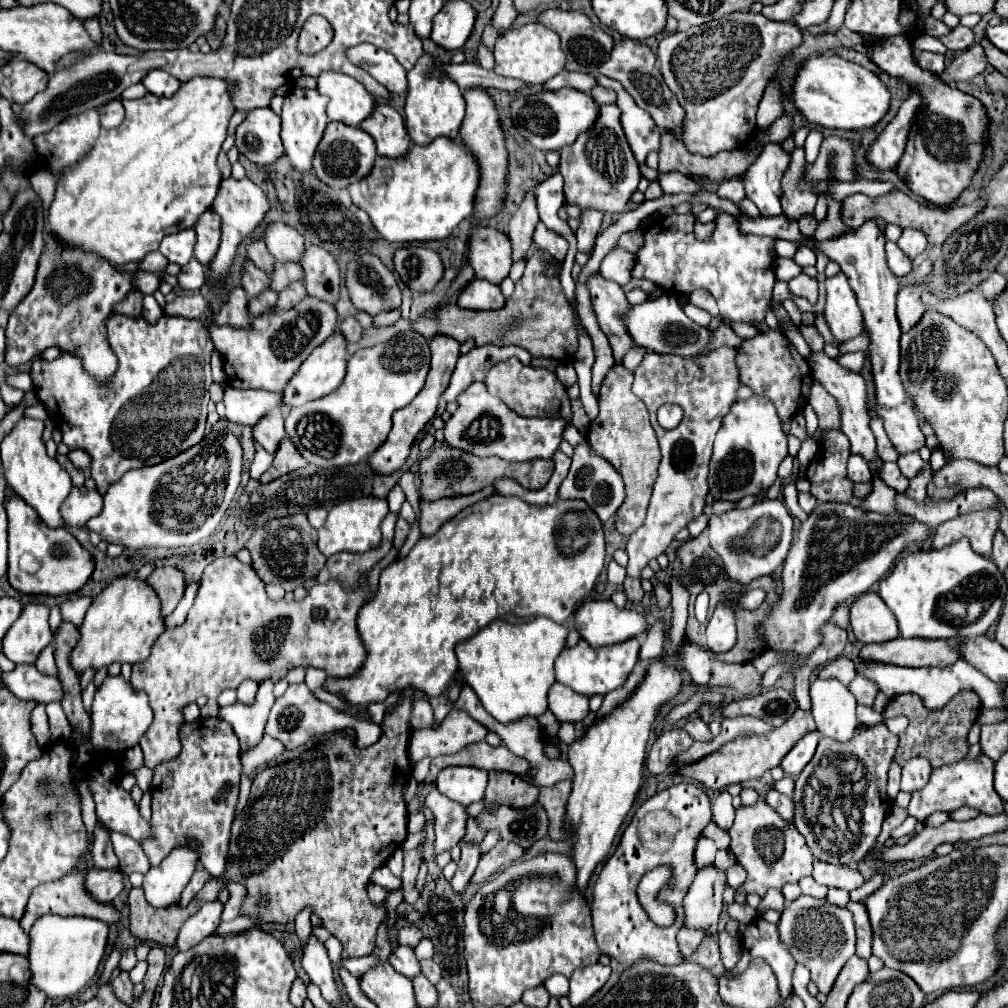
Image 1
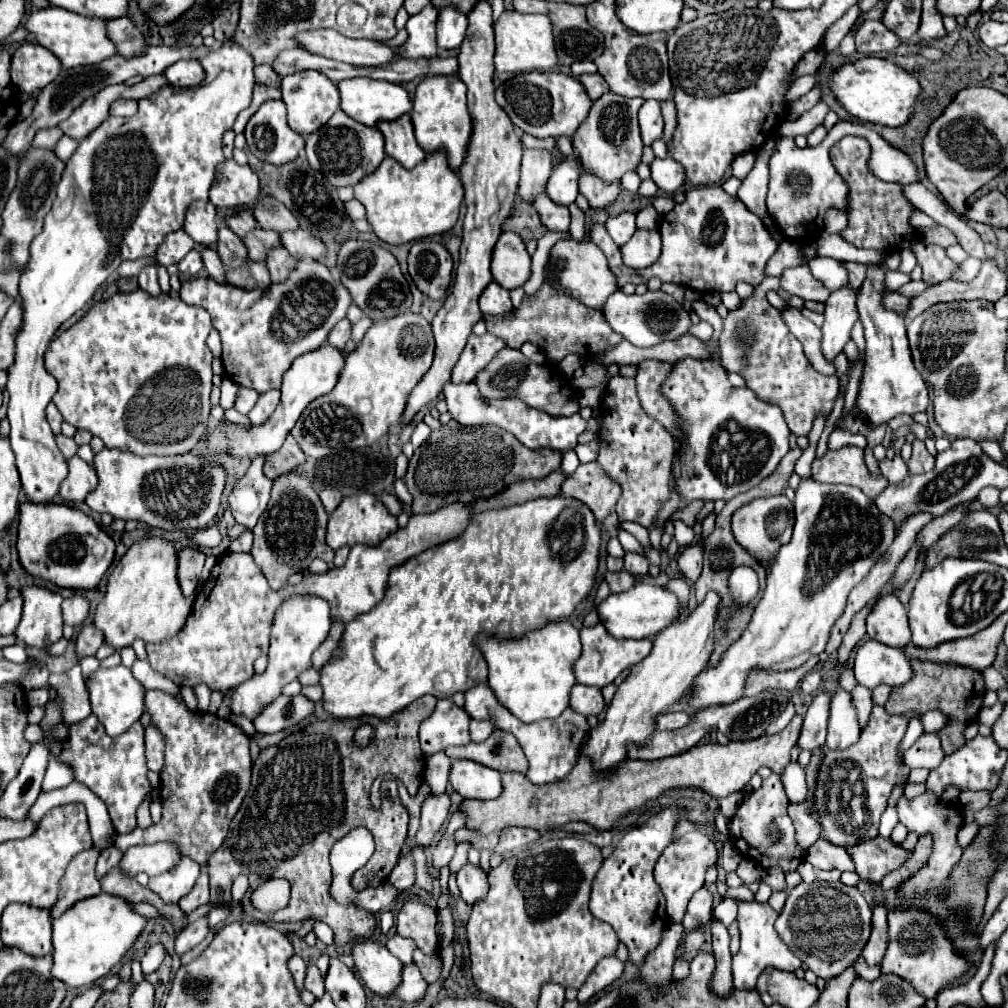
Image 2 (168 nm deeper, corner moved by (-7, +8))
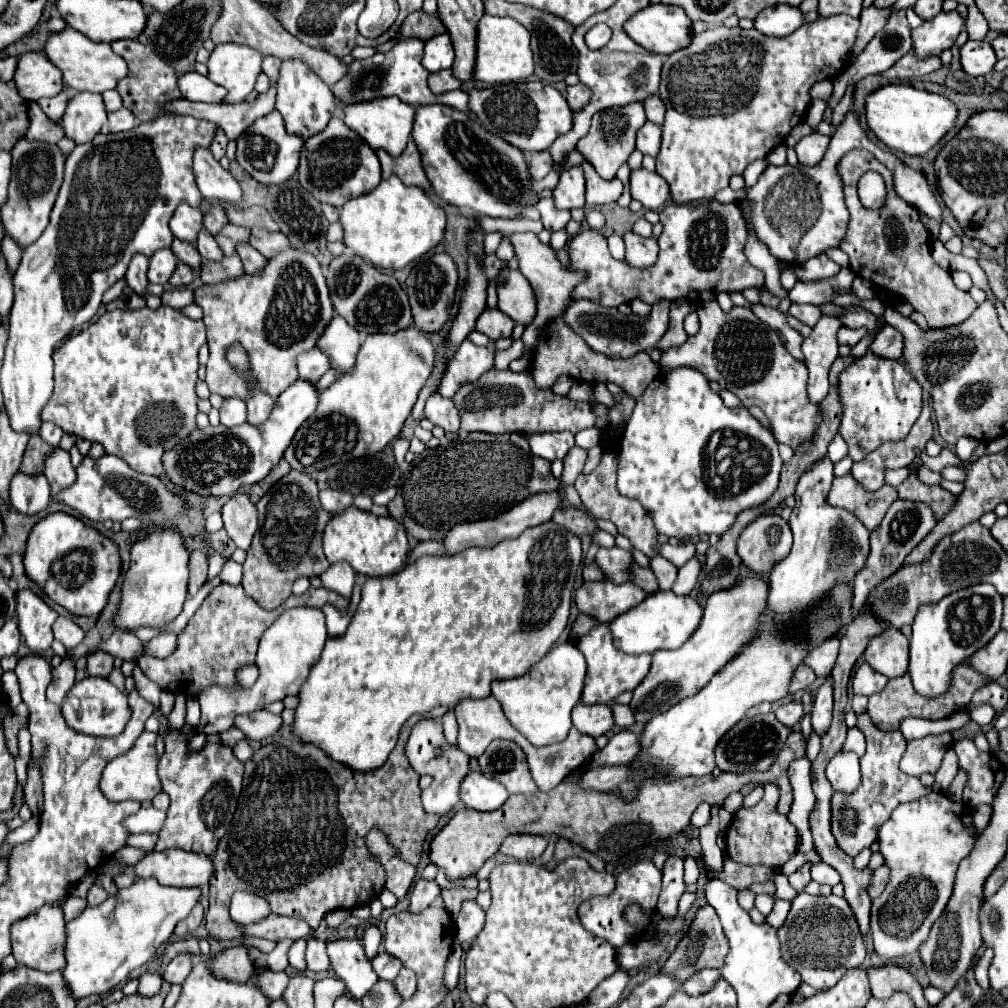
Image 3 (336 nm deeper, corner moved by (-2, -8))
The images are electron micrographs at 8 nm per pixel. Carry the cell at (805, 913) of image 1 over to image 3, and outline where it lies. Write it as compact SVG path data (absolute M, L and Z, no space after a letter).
M799 892L791 902L785 924L777 930L777 936L781 942L781 958L801 974L805 984L813 986L815 990L833 988L847 970L859 968L867 956L865 940L859 932L849 902L835 894L809 896Z

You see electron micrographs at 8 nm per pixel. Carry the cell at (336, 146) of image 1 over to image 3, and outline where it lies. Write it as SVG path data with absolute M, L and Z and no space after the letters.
M335 116L329 120L323 132L305 140L297 178L301 186L313 194L315 200L341 208L347 200L377 188L381 182L381 164L375 150L351 128L347 128L339 116Z

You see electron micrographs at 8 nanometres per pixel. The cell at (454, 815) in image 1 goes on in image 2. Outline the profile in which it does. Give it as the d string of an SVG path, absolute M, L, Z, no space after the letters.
M450 836L450 838L442 838L442 840L436 844L436 848L432 850L432 866L434 866L436 870L448 866L448 862L450 862L452 856L454 856L454 848L456 848L456 844L454 844L454 838L452 838L452 836Z

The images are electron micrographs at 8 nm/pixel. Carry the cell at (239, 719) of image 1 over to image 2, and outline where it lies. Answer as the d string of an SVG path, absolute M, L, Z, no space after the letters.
M290 596L274 614L272 632L270 632L270 652L268 652L268 668L262 674L254 674L244 684L230 690L232 704L230 710L234 714L244 714L250 720L272 700L280 696L284 684L298 678L298 674L306 668L312 668L314 650L326 640L330 630L330 606L320 596Z

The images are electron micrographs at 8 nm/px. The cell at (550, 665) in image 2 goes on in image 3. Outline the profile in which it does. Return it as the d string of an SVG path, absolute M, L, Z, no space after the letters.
M559 644L553 646L525 676L495 680L491 684L491 694L503 706L503 712L513 728L517 728L533 746L563 742L571 728L571 708L581 700L585 668L585 658L577 646Z

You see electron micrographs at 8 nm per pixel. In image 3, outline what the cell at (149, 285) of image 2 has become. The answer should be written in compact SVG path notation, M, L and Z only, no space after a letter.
M137 254L131 260L129 270L125 274L129 288L133 288L139 296L147 296L147 286L149 286L149 280L147 280L147 268L149 266L147 264L149 264L149 258L143 254Z

